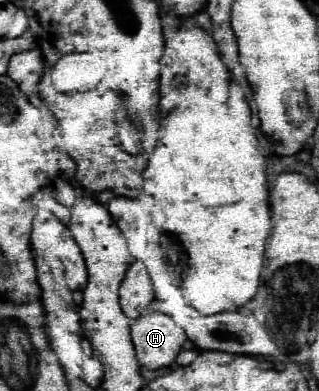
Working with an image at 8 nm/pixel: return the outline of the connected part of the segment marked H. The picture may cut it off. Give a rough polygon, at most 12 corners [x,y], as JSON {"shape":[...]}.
{"shape":[[163,312],[133,322],[137,358],[147,368],[175,360],[185,332]]}

